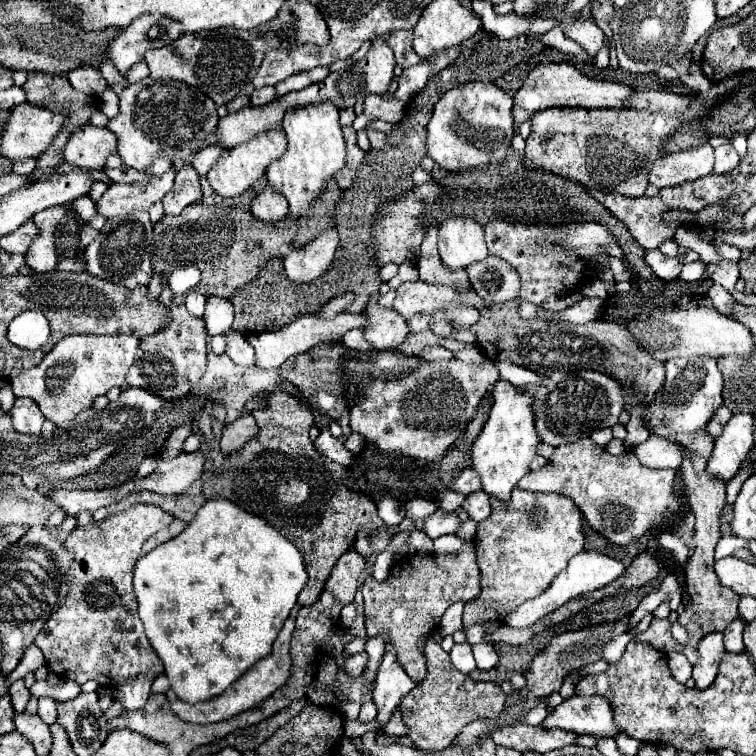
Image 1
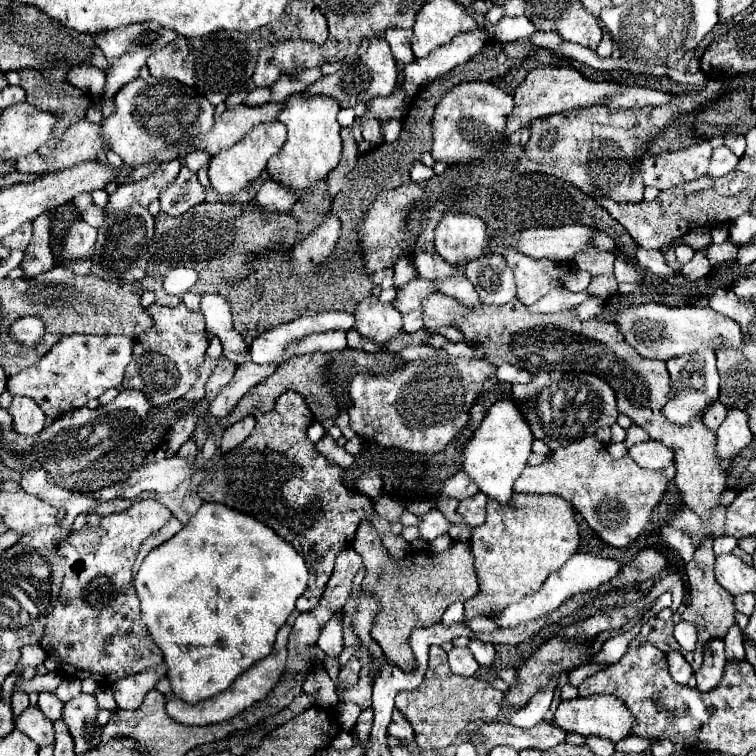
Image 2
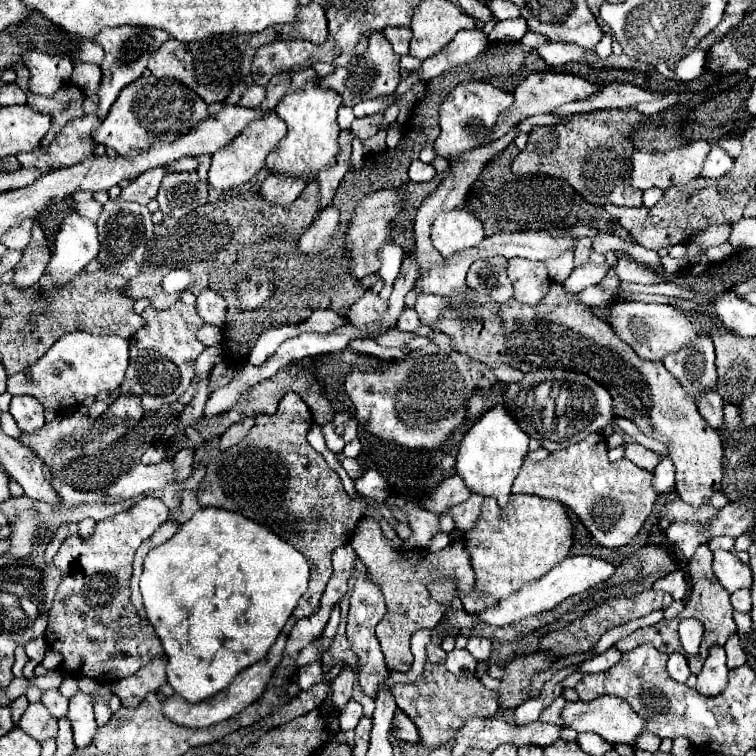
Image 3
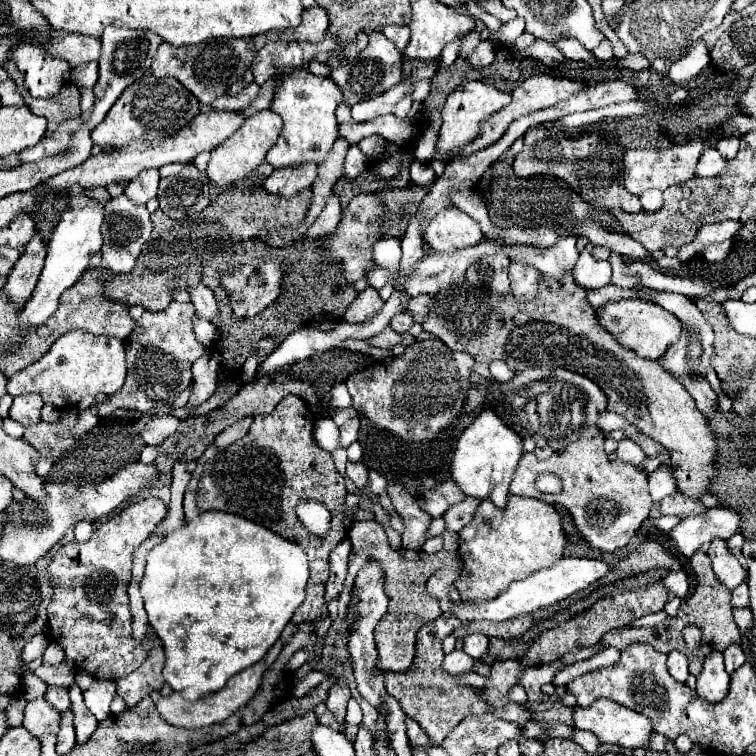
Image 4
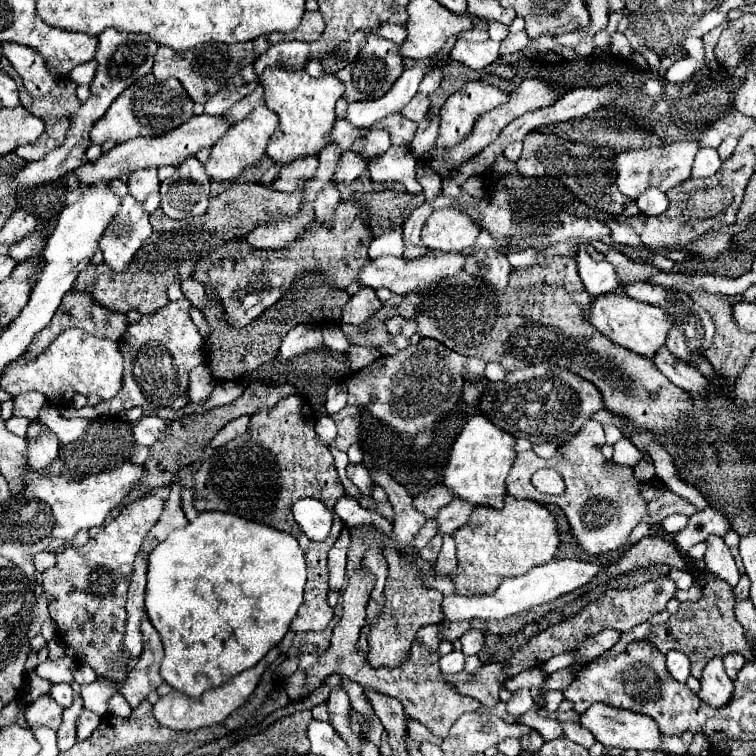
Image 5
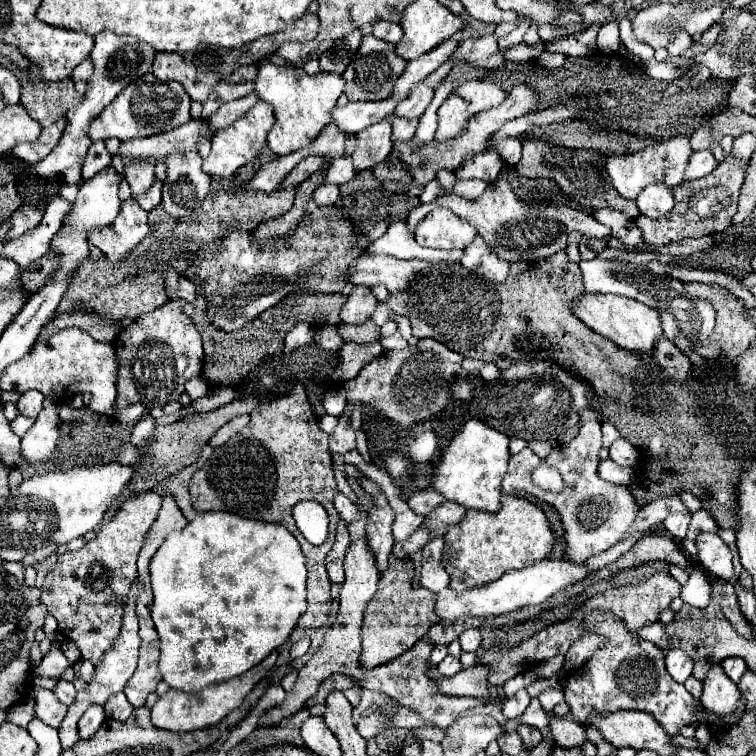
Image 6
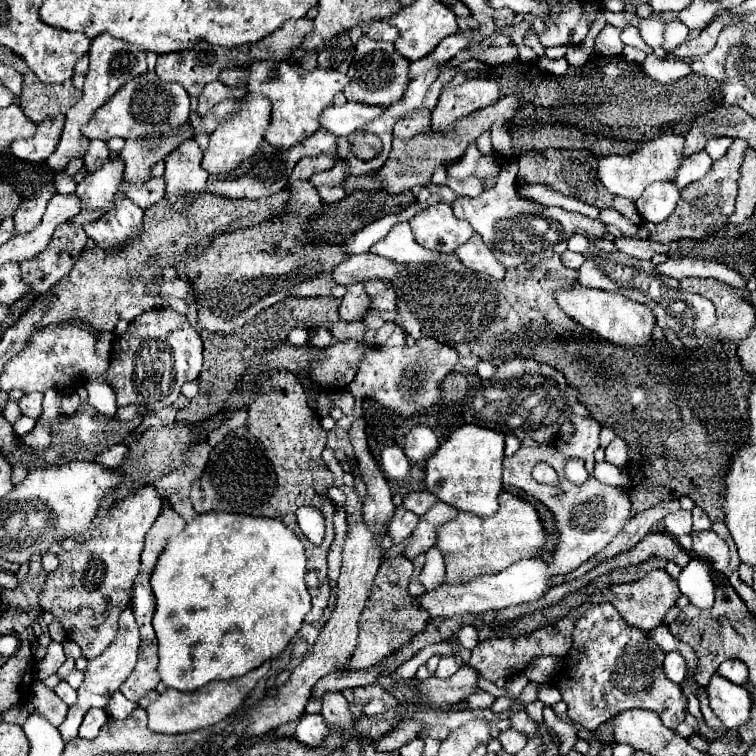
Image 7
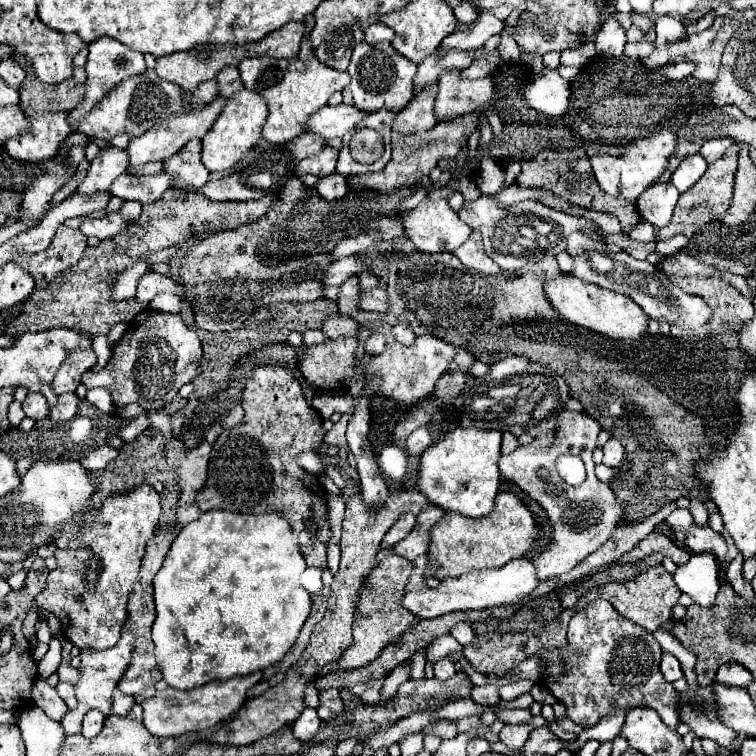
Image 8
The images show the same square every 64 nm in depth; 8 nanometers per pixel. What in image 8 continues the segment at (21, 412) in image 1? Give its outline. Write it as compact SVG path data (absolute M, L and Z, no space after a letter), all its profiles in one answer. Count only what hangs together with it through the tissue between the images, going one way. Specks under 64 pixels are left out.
M40 392L28 394L26 400L22 402L22 408L24 408L26 416L32 418L32 420L42 420L42 418L46 418L48 412L50 412L48 402L46 402L46 398L44 398Z

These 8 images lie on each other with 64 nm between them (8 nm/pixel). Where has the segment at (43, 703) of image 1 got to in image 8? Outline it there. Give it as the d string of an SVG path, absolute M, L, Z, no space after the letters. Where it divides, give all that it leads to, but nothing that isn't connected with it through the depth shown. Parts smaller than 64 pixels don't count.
M58 682L58 686L56 686L56 690L58 690L58 694L60 694L60 698L66 702L66 706L68 706L68 710L74 710L76 708L76 696L74 696L74 686L70 684L70 682Z

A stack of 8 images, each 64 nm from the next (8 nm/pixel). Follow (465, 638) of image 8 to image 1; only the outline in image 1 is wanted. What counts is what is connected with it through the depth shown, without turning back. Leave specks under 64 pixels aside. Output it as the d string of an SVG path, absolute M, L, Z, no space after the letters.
M480 642L480 644L474 644L472 646L472 652L474 652L474 658L476 658L476 664L480 670L490 670L496 666L498 662L498 656L496 656L496 650L492 644L486 644L486 642Z

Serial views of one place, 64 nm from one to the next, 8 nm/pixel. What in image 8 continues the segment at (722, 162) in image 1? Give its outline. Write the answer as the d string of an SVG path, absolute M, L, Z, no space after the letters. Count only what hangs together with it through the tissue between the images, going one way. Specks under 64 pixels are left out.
M700 154L686 156L680 162L680 166L674 170L670 182L676 186L676 190L680 194L684 194L686 190L690 190L702 178L702 174L706 172L706 168L708 168L708 162Z

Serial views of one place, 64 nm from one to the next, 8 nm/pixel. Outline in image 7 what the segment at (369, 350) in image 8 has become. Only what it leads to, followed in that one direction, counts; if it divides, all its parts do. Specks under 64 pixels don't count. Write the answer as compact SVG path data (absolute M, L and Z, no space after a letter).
M386 322L378 332L376 332L376 336L374 336L374 342L372 342L372 346L374 348L380 348L386 340L388 340L388 336L390 336L390 332L392 332L392 328L394 328L394 324L392 322Z

